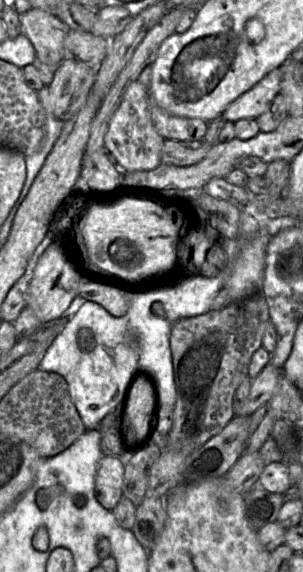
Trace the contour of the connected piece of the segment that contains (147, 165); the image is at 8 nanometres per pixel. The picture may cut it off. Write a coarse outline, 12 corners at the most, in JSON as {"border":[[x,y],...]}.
{"border":[[131,82],[104,137],[124,172],[161,164],[149,88]]}

